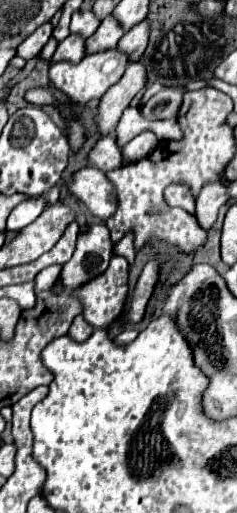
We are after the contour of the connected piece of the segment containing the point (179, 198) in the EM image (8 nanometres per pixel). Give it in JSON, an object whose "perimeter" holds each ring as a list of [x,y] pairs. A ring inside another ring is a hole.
{"perimeter":[[[173,183],[165,189],[165,199],[171,207],[179,205],[183,207],[187,213],[195,215],[195,197],[191,195],[191,189],[185,183]]]}

